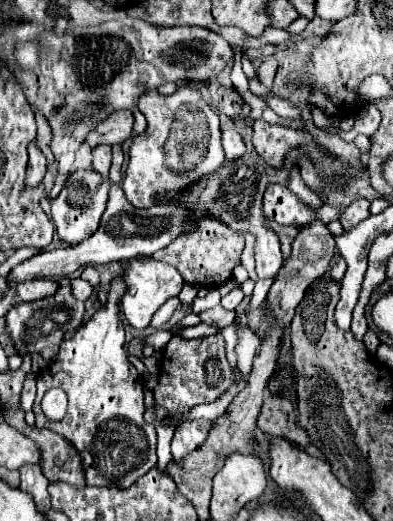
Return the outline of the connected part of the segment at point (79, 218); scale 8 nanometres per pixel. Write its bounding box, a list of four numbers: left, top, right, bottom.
[51,168,111,246]

